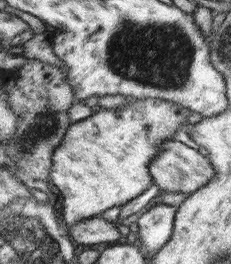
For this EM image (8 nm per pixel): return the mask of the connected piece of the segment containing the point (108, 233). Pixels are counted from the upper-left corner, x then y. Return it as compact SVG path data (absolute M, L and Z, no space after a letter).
M102 217L88 218L70 226L72 239L85 245L96 245L102 242L116 242L120 238L118 228Z

